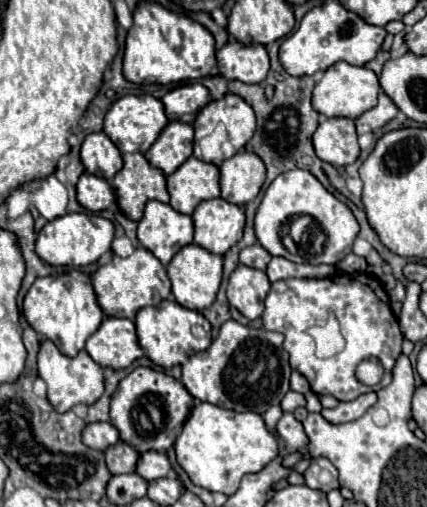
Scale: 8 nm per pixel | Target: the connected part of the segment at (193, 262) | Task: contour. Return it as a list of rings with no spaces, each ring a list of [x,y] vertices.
[[[187,244],[183,246],[173,260],[167,266],[169,272],[169,280],[173,284],[173,296],[175,300],[191,310],[203,310],[209,304],[213,304],[217,290],[221,286],[221,274],[223,274],[223,258],[217,254],[207,252],[205,248],[197,246],[197,244]]]

